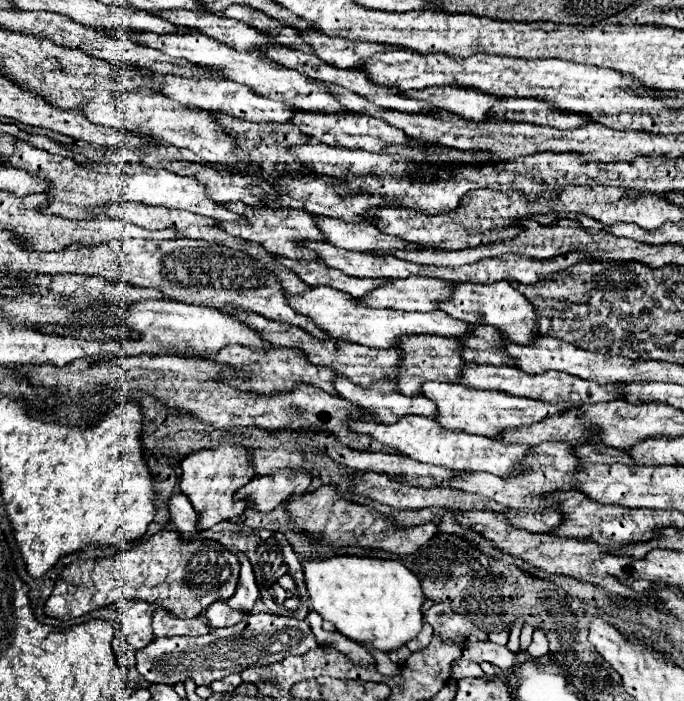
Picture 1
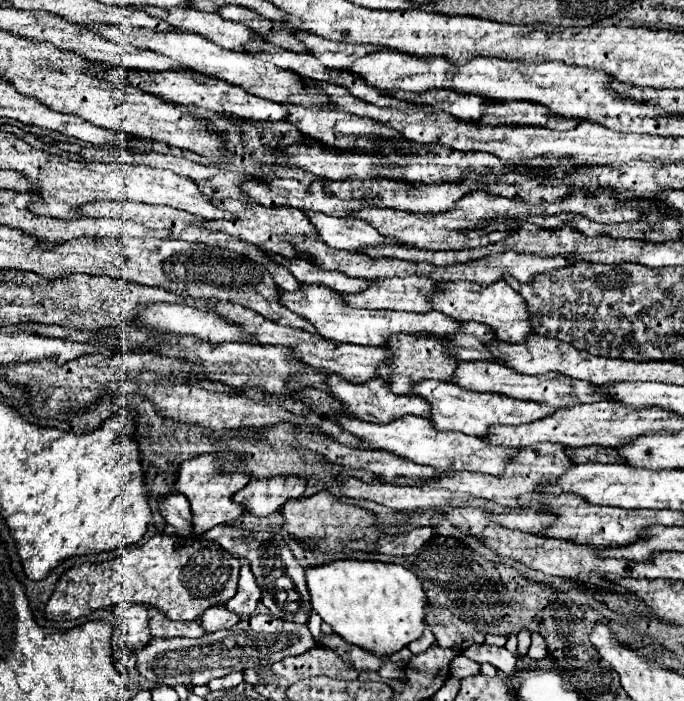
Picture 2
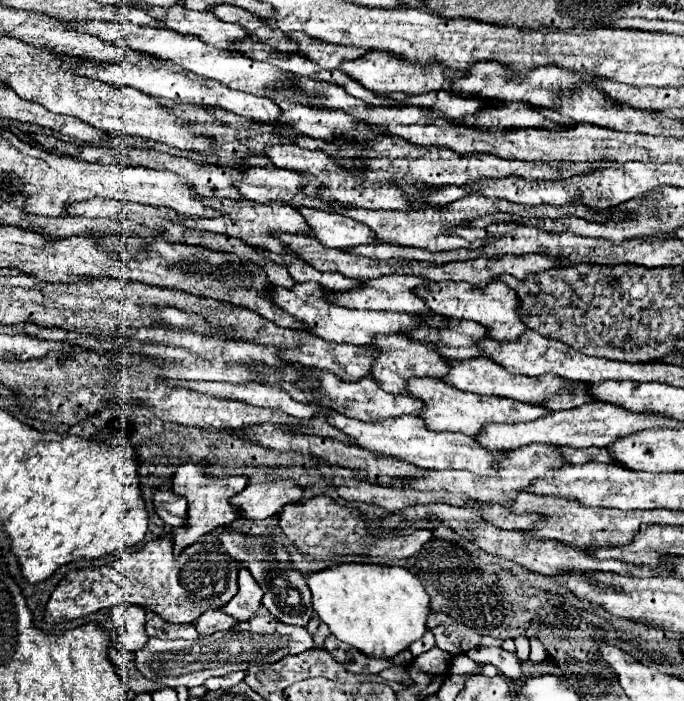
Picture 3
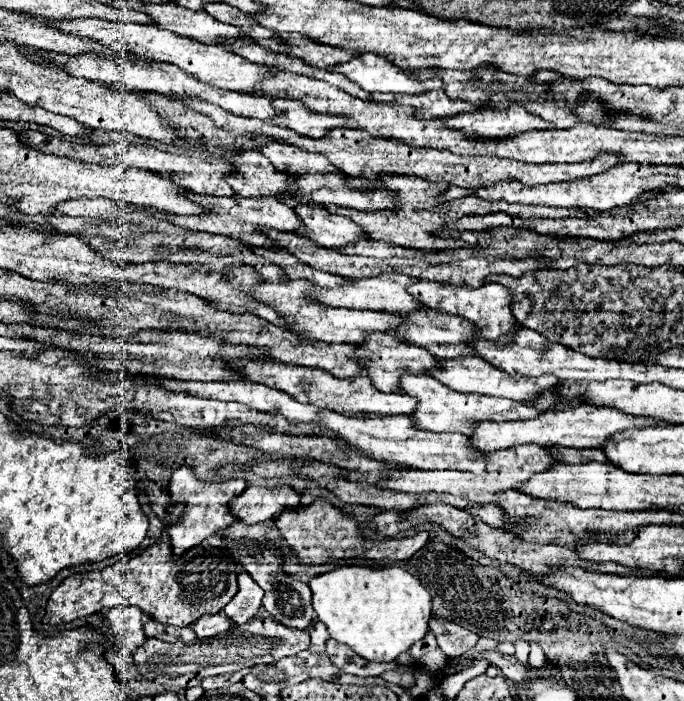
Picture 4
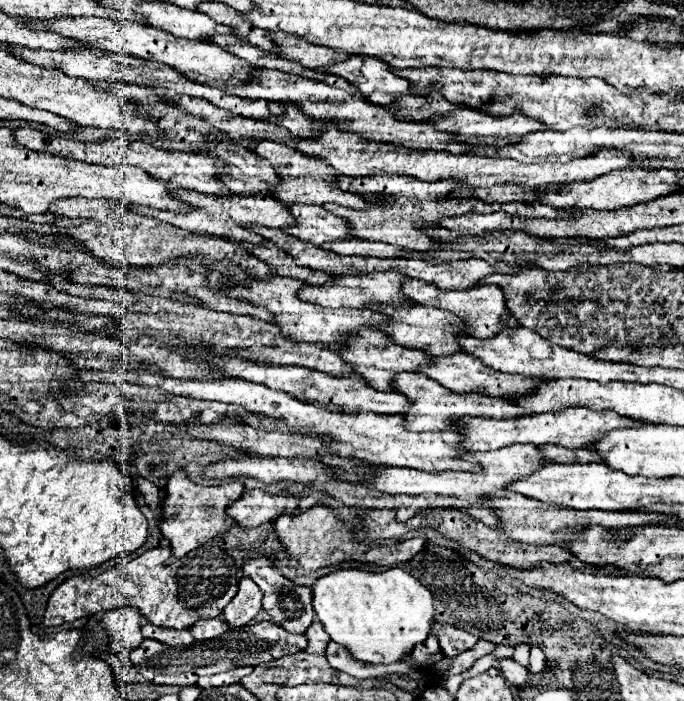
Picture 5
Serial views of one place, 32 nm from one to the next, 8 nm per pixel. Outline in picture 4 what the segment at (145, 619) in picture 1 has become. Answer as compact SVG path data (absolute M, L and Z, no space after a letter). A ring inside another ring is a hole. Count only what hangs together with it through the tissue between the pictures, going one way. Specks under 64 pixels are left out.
M116 606L112 610L106 612L106 620L110 622L118 642L116 648L132 654L134 650L138 650L144 640L144 612L140 608L134 606Z

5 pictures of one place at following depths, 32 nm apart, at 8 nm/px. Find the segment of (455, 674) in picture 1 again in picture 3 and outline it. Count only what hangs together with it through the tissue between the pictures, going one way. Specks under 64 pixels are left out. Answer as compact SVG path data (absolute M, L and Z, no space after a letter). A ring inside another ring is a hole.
M458 654L456 658L452 658L452 664L450 664L450 672L452 674L458 674L458 676L464 676L464 674L470 674L478 668L478 664L474 660L470 660L468 656L464 654Z

